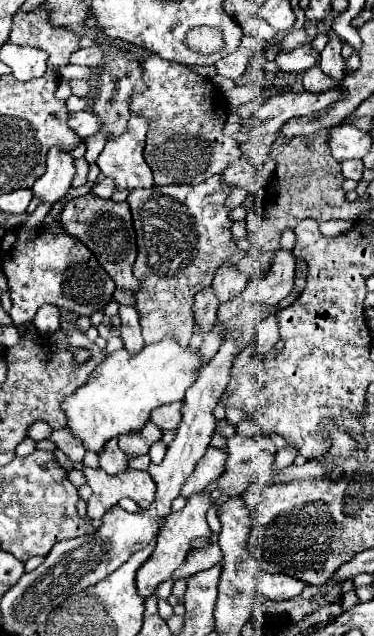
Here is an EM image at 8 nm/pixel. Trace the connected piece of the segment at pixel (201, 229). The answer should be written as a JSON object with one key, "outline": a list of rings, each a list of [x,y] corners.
{"outline":[[[220,175],[196,187],[168,185],[130,191],[128,205],[138,239],[134,275],[142,281],[142,289],[136,293],[136,311],[146,345],[162,341],[170,325],[170,337],[186,347],[194,333],[194,295],[212,283],[220,265],[238,263],[244,257],[244,251],[232,239],[230,209],[224,207],[228,195],[230,187]]]}

